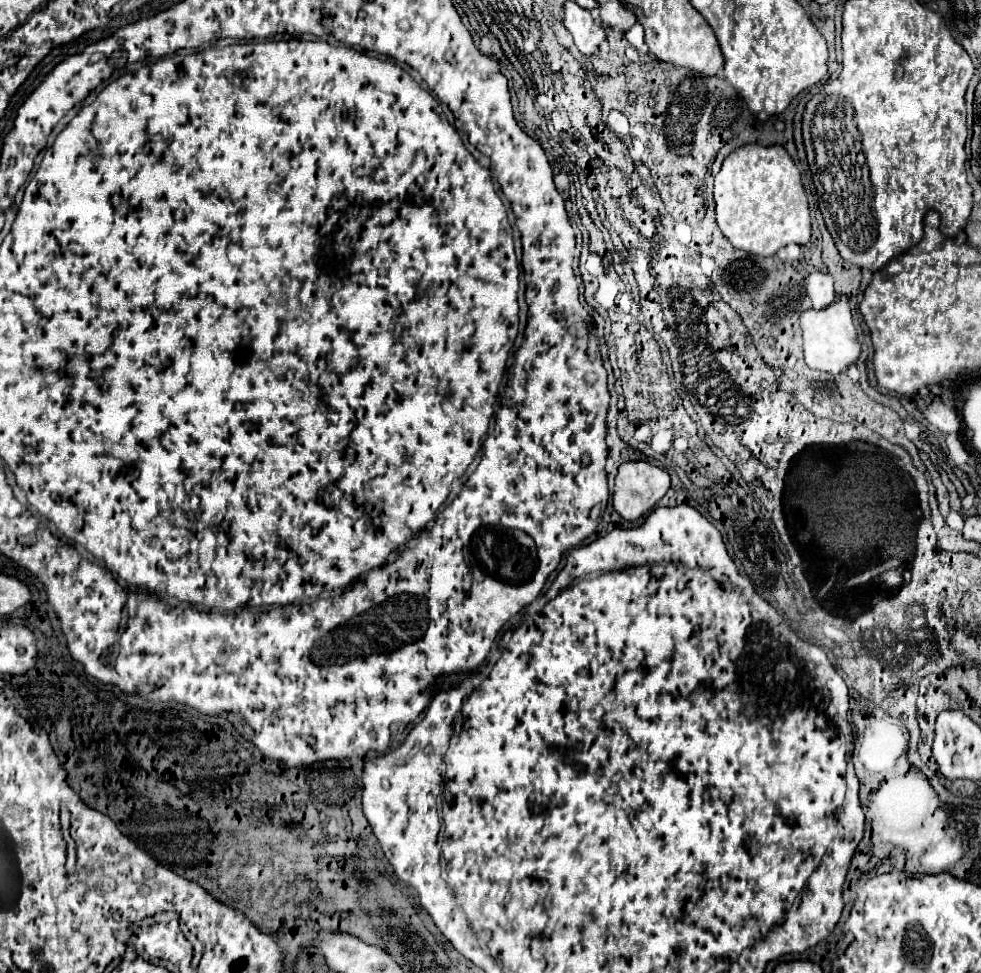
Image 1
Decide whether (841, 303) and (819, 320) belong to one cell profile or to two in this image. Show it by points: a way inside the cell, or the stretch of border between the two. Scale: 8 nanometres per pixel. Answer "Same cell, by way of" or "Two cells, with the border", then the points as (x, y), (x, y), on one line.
Same cell, by way of (831, 314)

